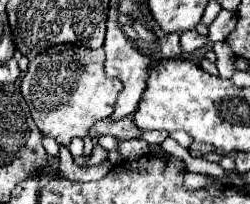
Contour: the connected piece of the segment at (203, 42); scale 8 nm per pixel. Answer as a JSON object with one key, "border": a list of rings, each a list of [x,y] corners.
{"border":[[[190,30],[190,32],[184,32],[180,36],[180,44],[182,44],[182,50],[184,52],[194,52],[196,48],[208,46],[208,36],[202,36],[196,30]]]}

